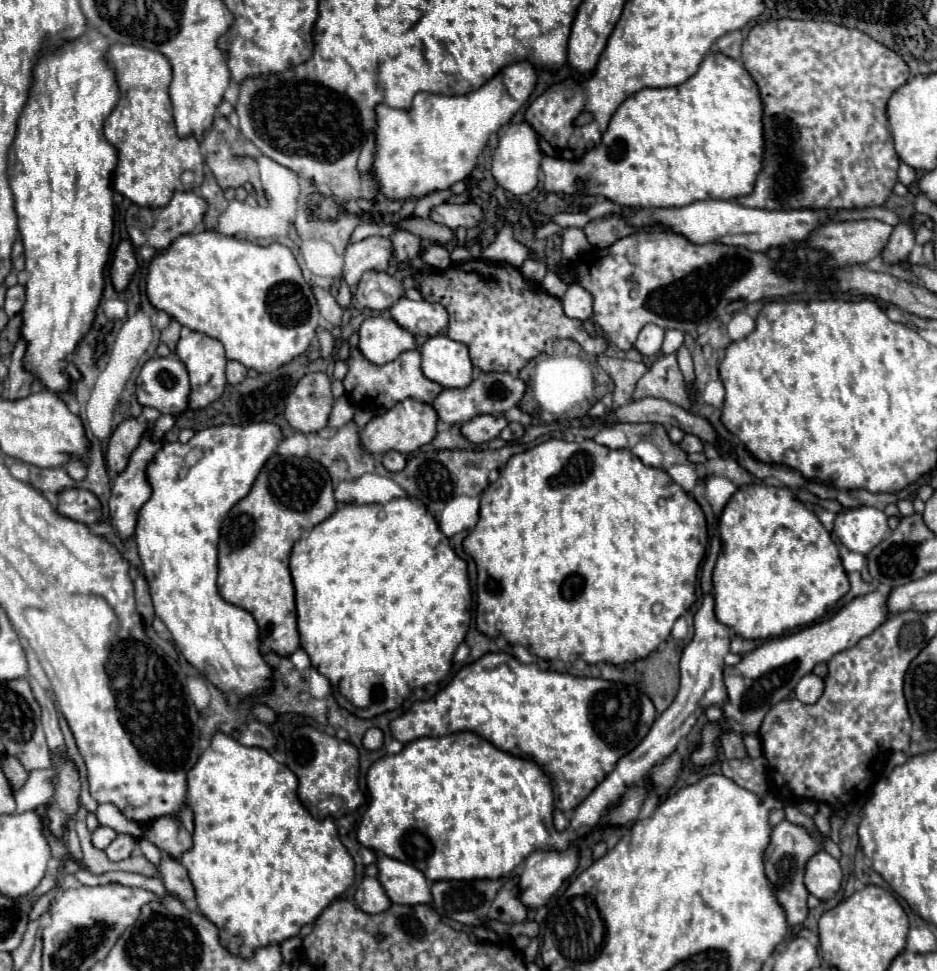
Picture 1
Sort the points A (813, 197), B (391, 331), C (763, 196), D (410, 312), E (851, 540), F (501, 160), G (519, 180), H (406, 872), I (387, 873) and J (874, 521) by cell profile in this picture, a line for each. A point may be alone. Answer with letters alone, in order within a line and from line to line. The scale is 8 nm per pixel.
A C
B
D
E J
F G
H I

